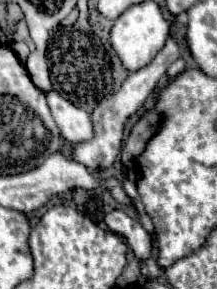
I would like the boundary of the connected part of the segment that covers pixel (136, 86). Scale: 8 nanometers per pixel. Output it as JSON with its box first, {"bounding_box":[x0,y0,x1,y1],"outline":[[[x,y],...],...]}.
{"bounding_box":[69,37,179,171],"outline":[[[169,37],[169,41],[165,43],[165,47],[157,53],[157,57],[155,57],[147,67],[143,67],[143,69],[131,73],[131,75],[123,81],[123,85],[121,85],[119,91],[115,91],[111,97],[99,101],[99,105],[97,105],[97,107],[93,109],[93,113],[91,113],[93,139],[73,145],[73,147],[69,149],[69,157],[75,159],[77,163],[85,165],[85,167],[91,169],[91,171],[109,169],[109,167],[115,163],[115,159],[119,157],[119,153],[121,153],[121,145],[123,145],[123,135],[125,135],[125,123],[127,123],[127,119],[129,119],[137,109],[141,109],[141,107],[145,105],[145,101],[147,101],[147,97],[153,93],[153,89],[155,89],[159,77],[165,75],[167,67],[169,67],[177,57],[179,57],[179,47],[177,47],[177,43]]]}

